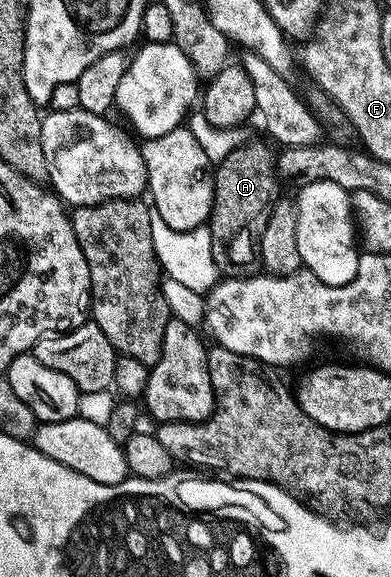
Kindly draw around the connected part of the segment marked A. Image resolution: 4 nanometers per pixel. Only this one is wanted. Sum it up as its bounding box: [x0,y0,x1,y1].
[208,140,279,278]

